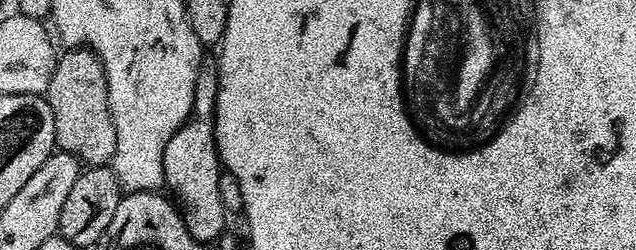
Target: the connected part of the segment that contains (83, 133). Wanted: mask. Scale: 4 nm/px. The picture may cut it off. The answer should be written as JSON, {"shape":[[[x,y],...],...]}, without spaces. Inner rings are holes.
{"shape":[[[73,48],[64,53],[56,59],[45,93],[47,105],[53,110],[56,149],[73,154],[83,166],[110,165],[117,150],[117,130],[109,110],[105,70],[90,48]]]}

